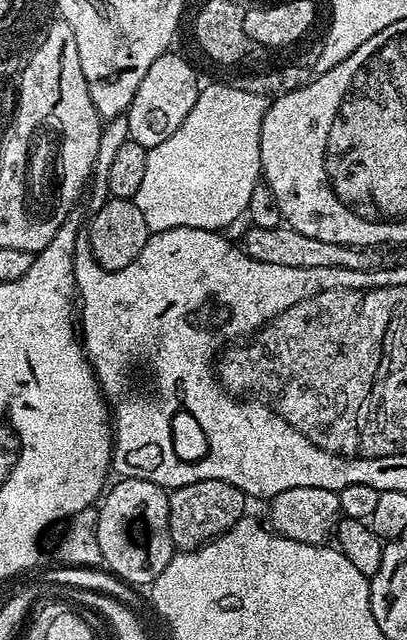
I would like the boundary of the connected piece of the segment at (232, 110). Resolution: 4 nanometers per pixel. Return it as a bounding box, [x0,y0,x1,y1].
[135,84,269,231]

